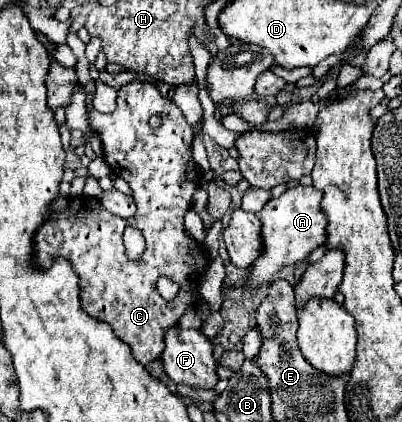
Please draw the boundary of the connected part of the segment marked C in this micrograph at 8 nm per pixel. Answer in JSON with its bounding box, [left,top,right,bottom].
[32,80,210,366]

